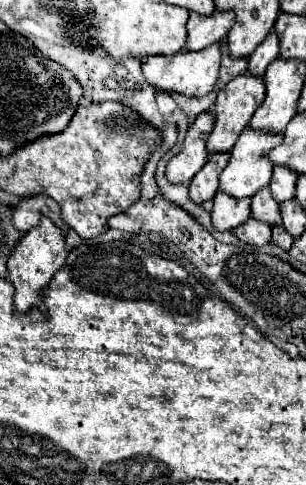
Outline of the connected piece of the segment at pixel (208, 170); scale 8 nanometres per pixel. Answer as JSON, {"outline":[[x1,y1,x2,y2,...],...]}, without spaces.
{"outline":[[215,153,201,167,201,171,195,173,195,177,189,183,189,199,193,203,201,205,203,201,209,201,215,197,219,189,219,173,227,163,229,163,229,153]]}

